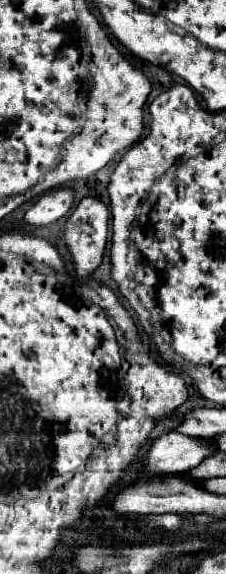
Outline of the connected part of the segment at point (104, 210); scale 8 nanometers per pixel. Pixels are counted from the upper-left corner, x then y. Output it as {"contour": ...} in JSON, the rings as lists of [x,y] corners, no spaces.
{"contour":[[[87,196],[73,210],[65,226],[65,242],[79,278],[89,276],[103,260],[109,236],[109,206]]]}

